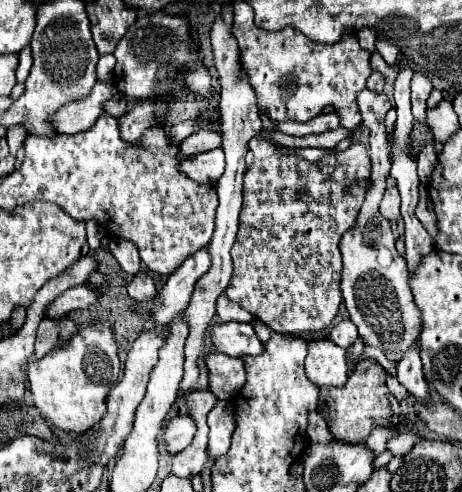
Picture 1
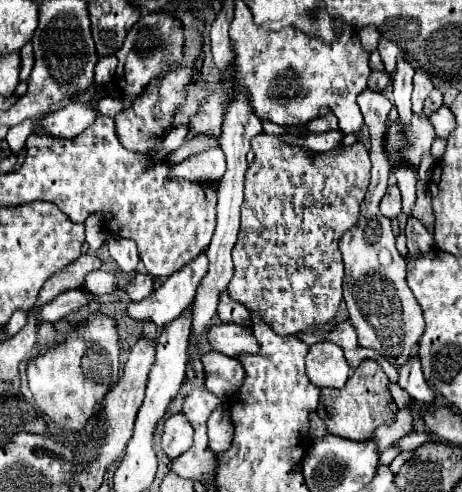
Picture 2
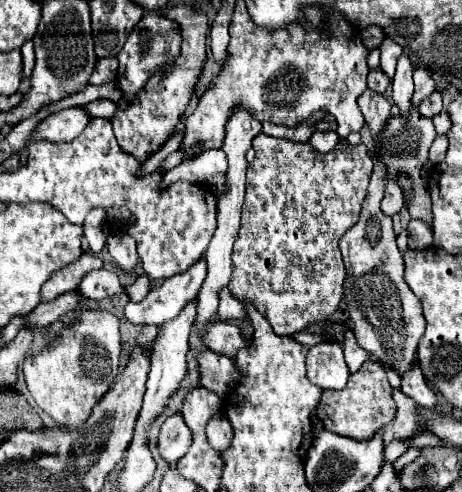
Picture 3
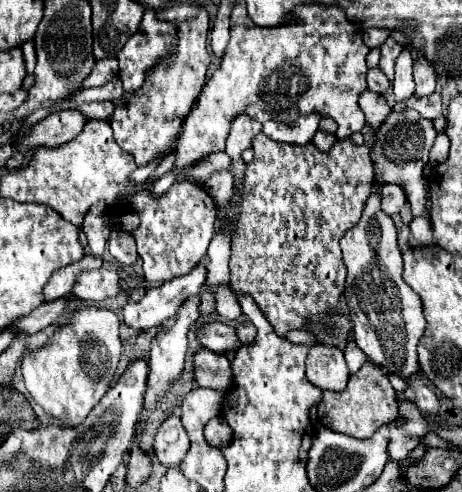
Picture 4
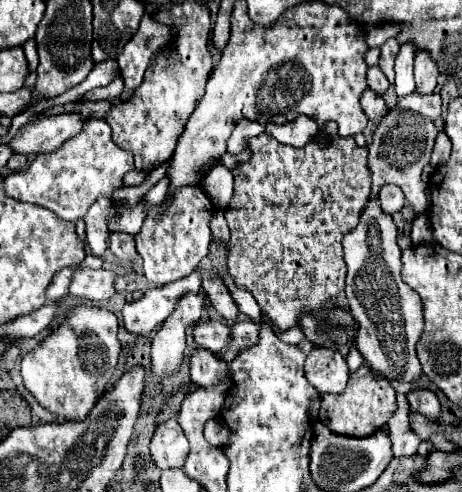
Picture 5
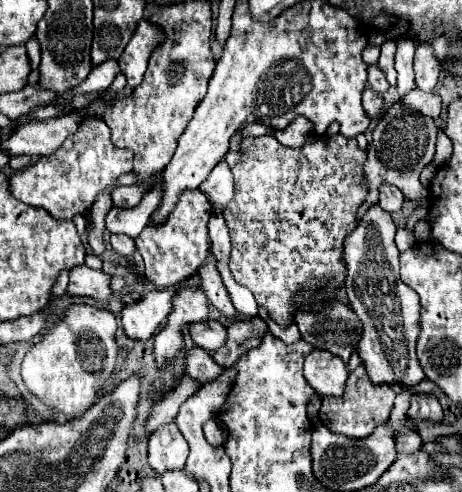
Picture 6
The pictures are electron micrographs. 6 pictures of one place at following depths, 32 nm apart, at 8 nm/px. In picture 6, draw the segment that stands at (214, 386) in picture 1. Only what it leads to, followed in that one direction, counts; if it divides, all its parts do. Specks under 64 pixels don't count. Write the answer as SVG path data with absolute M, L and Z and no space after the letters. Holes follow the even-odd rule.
M194 346L192 350L186 352L186 356L184 356L184 366L186 366L186 372L188 372L192 378L200 380L202 384L206 384L206 382L210 382L210 380L216 380L216 378L224 372L224 368L220 368L218 364L214 364L212 356L210 356L206 350L198 348L198 346Z

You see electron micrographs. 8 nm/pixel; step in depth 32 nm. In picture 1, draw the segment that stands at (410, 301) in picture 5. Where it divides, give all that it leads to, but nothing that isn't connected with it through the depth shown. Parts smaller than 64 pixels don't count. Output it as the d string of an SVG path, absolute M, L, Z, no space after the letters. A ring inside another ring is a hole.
M364 88L358 94L358 106L362 114L362 124L370 128L370 160L372 160L372 184L366 190L366 200L360 208L356 224L342 236L340 252L344 258L342 270L342 298L350 312L350 320L356 324L358 334L366 346L380 348L388 360L400 362L404 352L416 344L422 332L422 316L414 302L412 290L408 286L408 266L406 260L394 248L394 234L390 222L378 212L378 204L386 190L390 148L388 134L384 128L384 116L392 108L384 94L376 94Z

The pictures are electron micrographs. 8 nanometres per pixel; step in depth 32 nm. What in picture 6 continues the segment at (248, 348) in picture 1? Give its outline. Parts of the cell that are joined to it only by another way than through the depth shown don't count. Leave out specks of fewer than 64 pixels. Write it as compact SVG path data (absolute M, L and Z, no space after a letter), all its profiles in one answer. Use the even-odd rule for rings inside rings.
M216 320L194 322L194 324L188 326L188 332L190 332L194 344L208 350L208 352L220 348L226 340L226 328Z

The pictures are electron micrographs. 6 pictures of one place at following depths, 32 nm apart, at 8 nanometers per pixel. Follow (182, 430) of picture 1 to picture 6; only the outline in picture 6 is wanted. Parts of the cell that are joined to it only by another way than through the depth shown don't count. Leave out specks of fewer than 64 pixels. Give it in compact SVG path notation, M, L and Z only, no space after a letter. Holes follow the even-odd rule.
M174 422L158 428L148 440L148 464L162 474L164 470L184 470L188 442Z

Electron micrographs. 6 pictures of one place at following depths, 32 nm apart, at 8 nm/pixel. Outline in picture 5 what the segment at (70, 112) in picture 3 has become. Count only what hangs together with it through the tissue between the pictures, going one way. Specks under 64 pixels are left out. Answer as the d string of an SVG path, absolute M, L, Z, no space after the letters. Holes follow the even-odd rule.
M58 114L52 118L42 118L38 122L24 124L18 134L8 142L14 154L38 154L54 152L66 140L82 130L80 114Z

